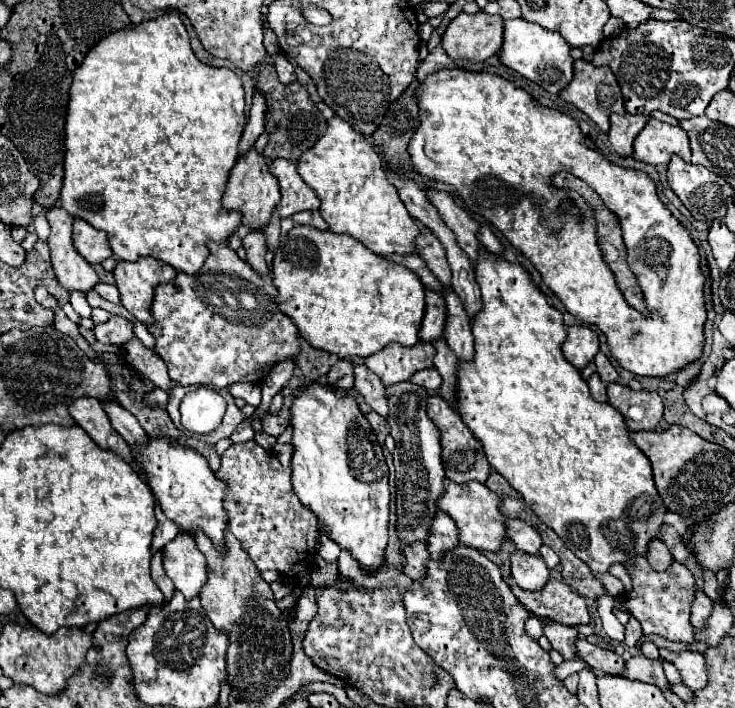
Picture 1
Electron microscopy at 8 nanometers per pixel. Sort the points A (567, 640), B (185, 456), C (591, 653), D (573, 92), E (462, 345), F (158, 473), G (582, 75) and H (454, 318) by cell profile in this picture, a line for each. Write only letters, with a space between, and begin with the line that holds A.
A
B F
C
D G
E H

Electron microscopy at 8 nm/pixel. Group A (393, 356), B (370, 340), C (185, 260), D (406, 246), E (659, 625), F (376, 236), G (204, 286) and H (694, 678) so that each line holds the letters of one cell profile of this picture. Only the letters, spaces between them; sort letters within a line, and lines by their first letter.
A
B
C
D F
E
G
H

